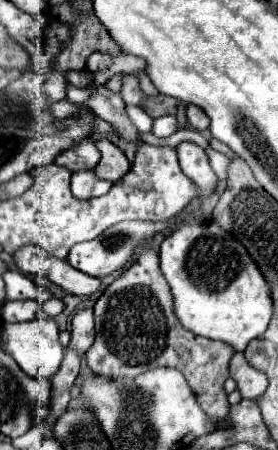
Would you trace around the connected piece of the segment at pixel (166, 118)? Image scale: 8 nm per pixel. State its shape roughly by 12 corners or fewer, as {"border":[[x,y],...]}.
{"border":[[164,115],[153,120],[153,134],[167,138],[177,132],[177,118]]}

